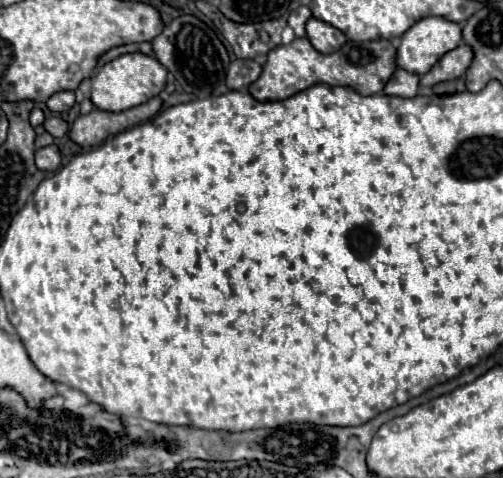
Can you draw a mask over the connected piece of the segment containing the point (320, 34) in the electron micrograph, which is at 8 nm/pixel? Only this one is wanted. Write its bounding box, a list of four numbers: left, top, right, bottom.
[305,18,347,54]

